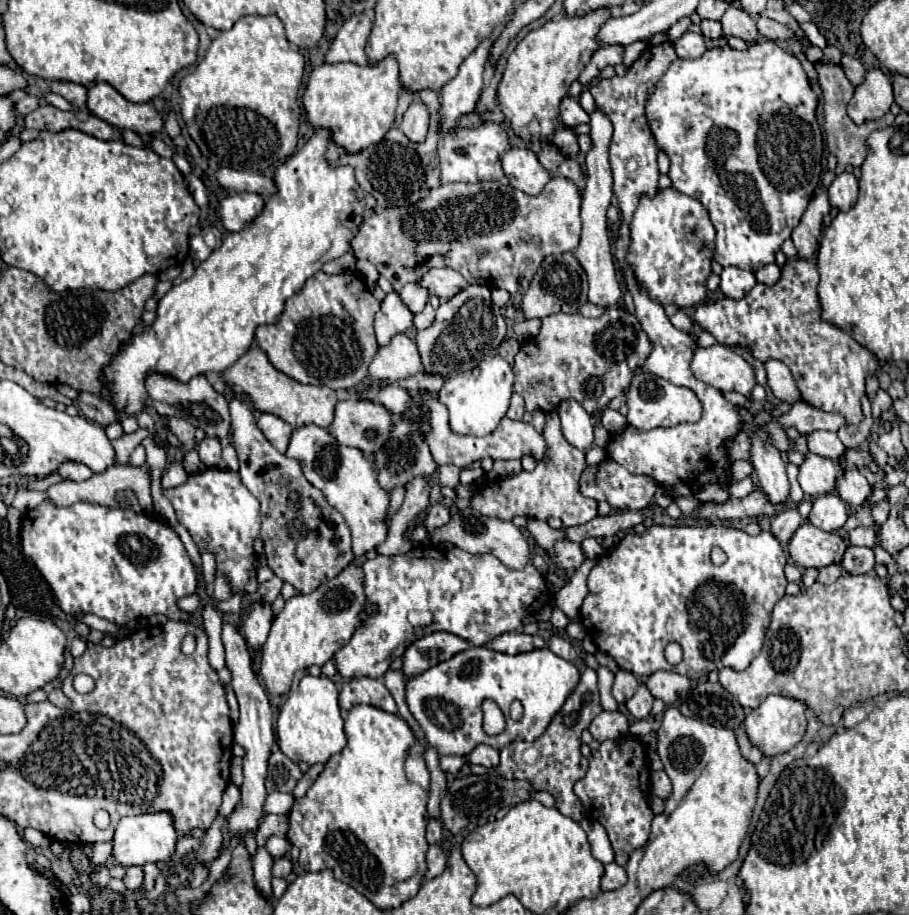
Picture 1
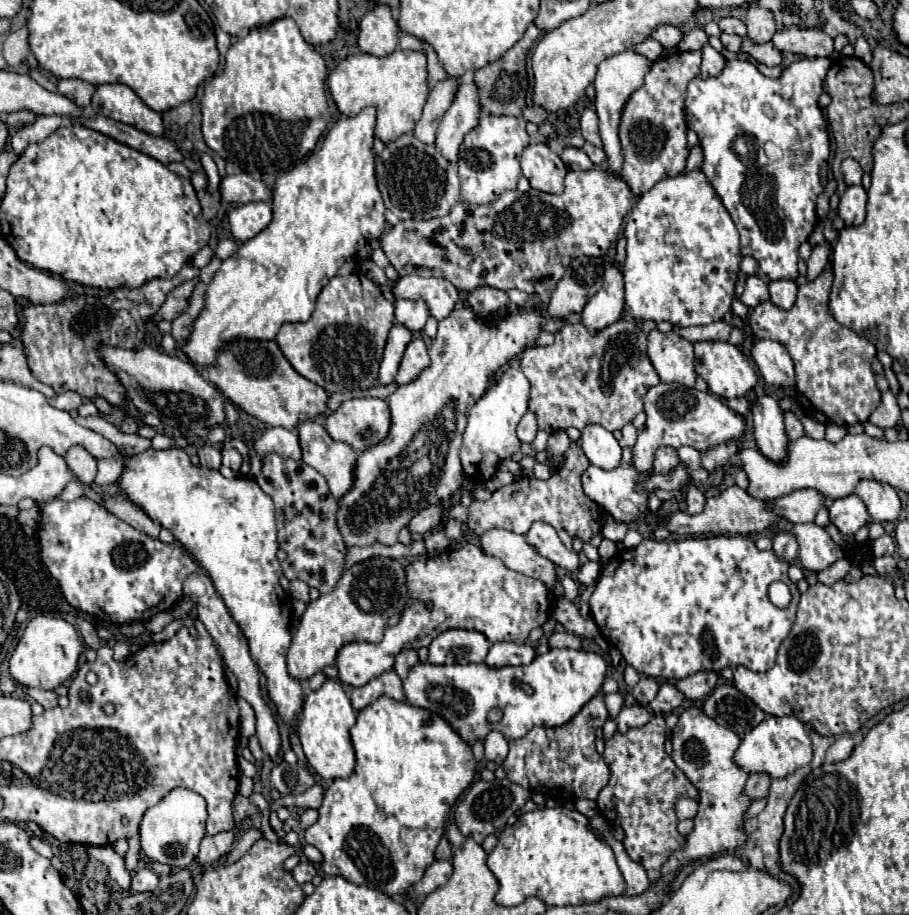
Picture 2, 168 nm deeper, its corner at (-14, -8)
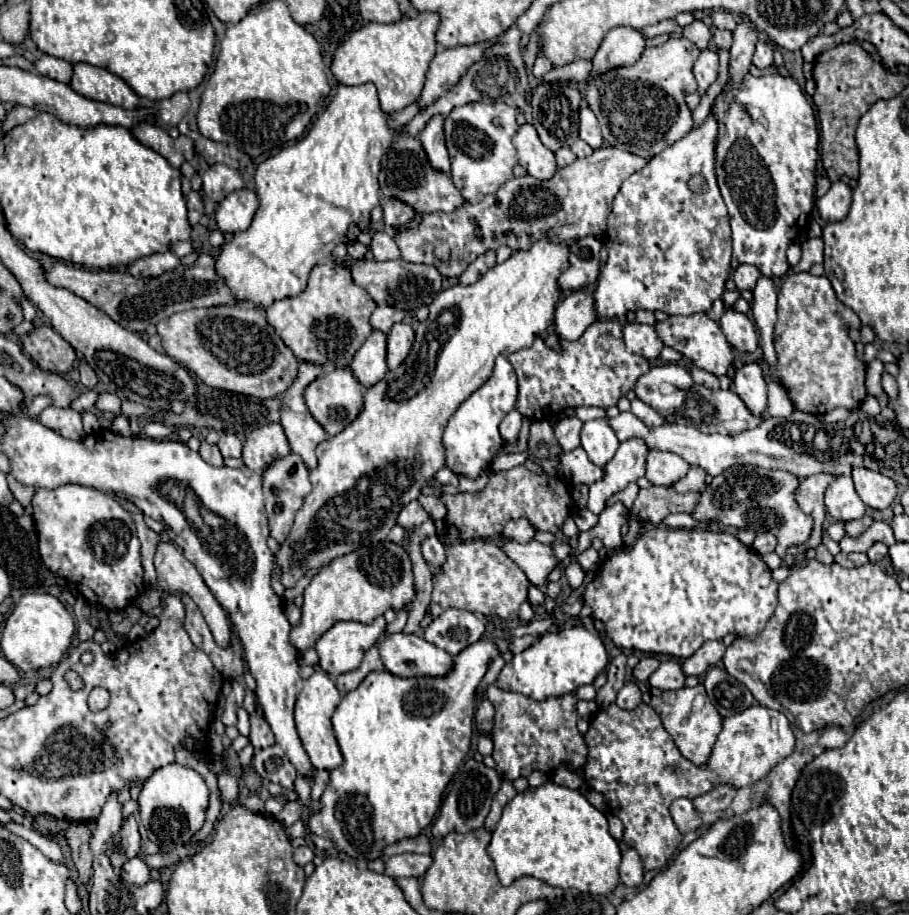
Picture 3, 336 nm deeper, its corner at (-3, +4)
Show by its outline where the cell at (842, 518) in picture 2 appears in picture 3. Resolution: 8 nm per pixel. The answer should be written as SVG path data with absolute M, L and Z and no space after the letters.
M839 476L829 486L829 490L825 492L825 506L829 516L841 522L857 520L865 514L865 504L857 494L851 476Z

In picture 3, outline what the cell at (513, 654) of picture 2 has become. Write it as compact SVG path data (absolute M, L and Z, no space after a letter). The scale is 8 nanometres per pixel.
M479 640L475 644L469 644L465 650L461 650L453 658L453 668L445 676L413 676L413 678L401 678L401 676L393 676L387 670L383 670L383 672L369 672L369 676L365 676L365 680L353 692L347 692L343 696L343 700L339 702L339 706L335 708L335 714L333 714L333 730L335 730L335 736L337 736L337 742L339 742L339 748L341 748L341 754L343 754L345 762L331 772L331 780L327 784L327 790L321 796L323 808L319 812L311 814L309 820L307 820L309 830L315 836L323 836L323 838L333 840L339 852L343 852L345 856L353 858L357 864L365 866L369 860L379 858L381 856L381 850L385 846L389 846L389 844L393 844L397 840L403 840L403 838L415 838L423 828L427 828L433 822L435 812L441 806L441 796L443 796L447 784L451 782L453 774L457 772L459 764L463 762L463 758L465 758L465 754L469 750L471 732L473 732L473 716L475 716L475 698L473 698L475 696L475 688L479 686L479 682L485 676L485 670L489 668L489 664L497 656L499 656L499 652L497 652L497 646L493 642Z

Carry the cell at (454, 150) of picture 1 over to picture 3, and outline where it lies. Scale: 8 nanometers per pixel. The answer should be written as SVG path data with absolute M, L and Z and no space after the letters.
M465 104L461 108L453 108L453 112L445 118L445 142L451 156L451 180L467 202L481 202L485 196L497 192L501 184L513 178L513 168L517 166L517 152L511 138L517 134L519 124L515 122L515 108L507 104Z

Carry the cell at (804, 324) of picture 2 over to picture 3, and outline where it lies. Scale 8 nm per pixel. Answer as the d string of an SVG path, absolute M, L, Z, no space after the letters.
M799 272L799 274L787 274L783 280L783 286L779 290L777 298L777 324L775 324L775 352L777 352L777 364L769 368L771 380L777 380L789 394L793 406L801 412L809 414L825 414L837 406L843 406L847 410L859 408L861 402L865 400L865 362L857 358L855 344L847 336L847 324L853 328L861 328L859 316L843 306L835 292L833 286L825 276L811 276L809 272Z

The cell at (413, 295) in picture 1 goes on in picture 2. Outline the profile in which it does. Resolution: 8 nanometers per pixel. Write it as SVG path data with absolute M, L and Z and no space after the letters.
M396 300L394 306L396 306L396 312L394 312L396 324L402 324L412 332L420 332L430 316L424 300Z

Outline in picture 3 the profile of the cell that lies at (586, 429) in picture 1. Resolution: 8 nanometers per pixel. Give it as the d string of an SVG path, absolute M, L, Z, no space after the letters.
M601 418L601 420L591 420L583 426L581 446L585 448L589 460L599 468L603 468L615 456L619 440L613 428L607 424L607 418Z

